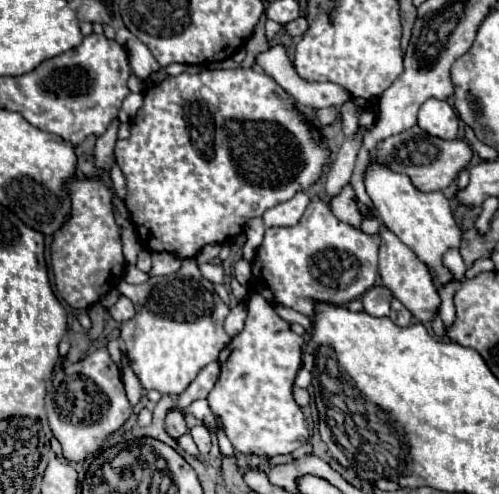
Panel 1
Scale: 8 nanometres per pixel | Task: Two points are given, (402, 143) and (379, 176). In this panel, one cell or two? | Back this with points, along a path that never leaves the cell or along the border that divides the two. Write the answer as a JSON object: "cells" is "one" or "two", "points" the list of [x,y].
{"cells":"two","points":[[368,163],[378,163],[384,165],[392,172],[405,174],[410,178],[414,188],[420,192],[442,191]]}

